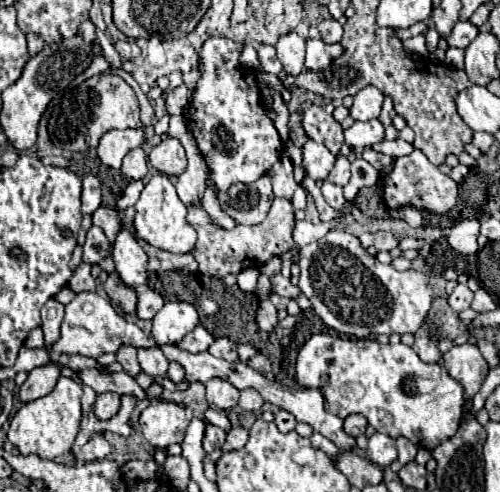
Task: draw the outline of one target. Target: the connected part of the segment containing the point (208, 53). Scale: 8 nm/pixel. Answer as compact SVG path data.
M210 37L202 45L200 57L204 75L196 83L190 103L192 107L186 111L188 127L212 171L218 191L228 191L234 183L252 183L260 179L284 151L280 135L260 103L260 89L254 75L240 69L240 51L242 45L224 37Z

